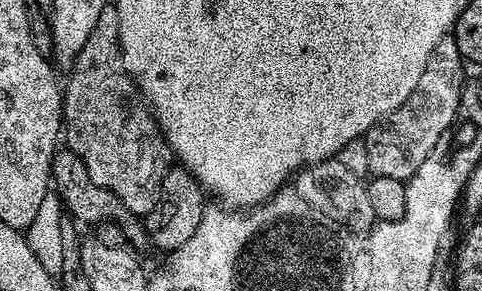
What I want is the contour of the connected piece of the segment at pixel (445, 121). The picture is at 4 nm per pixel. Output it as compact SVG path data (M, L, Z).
M449 33L433 45L429 61L417 80L417 89L409 93L405 105L393 109L380 121L368 129L363 136L365 149L369 149L369 172L374 177L397 177L408 180L421 169L421 161L437 145L441 133L445 133L459 119L459 98L463 95L465 60L457 49L454 34Z

